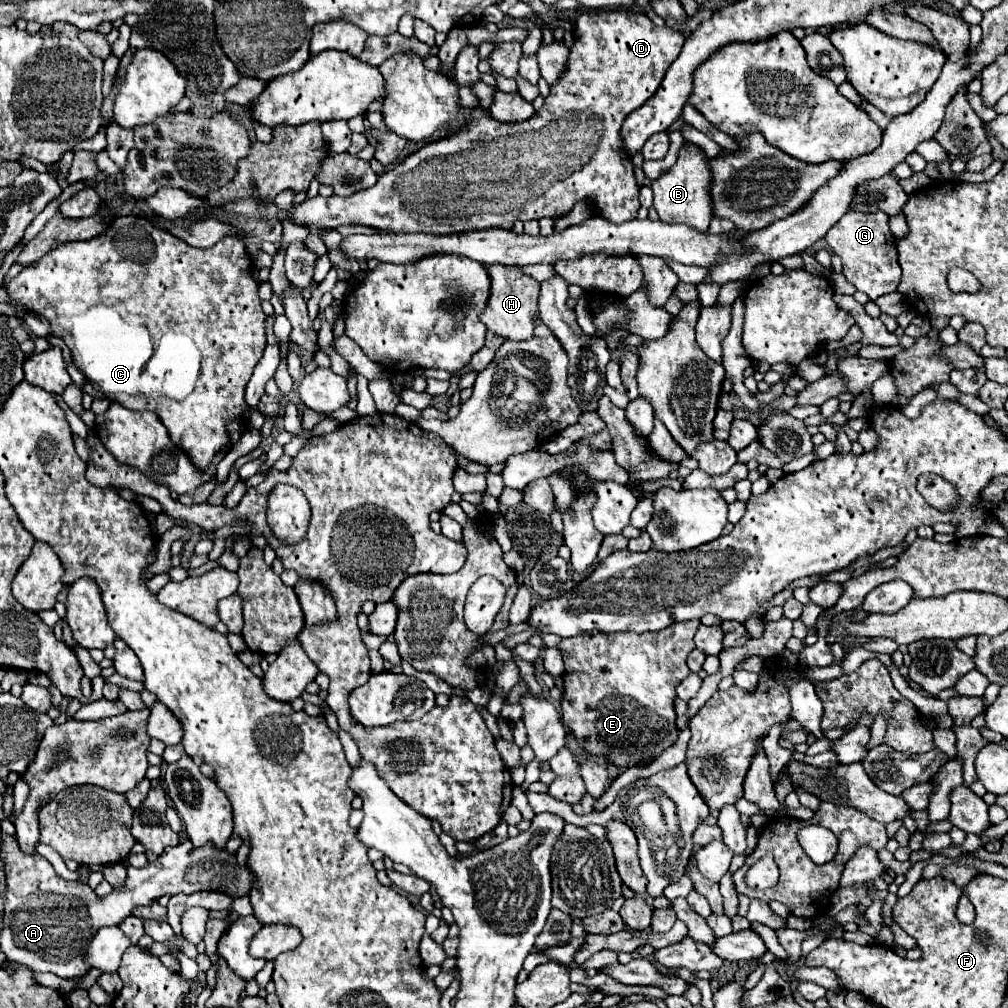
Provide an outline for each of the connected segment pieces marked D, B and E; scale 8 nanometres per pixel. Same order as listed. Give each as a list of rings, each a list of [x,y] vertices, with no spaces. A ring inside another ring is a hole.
[[[625,9],[583,11],[575,21],[573,37],[575,43],[565,75],[551,87],[545,105],[525,123],[505,125],[481,111],[473,111],[457,133],[411,153],[405,161],[383,173],[373,187],[345,199],[339,195],[315,195],[299,205],[291,205],[287,219],[293,225],[321,229],[359,223],[381,233],[449,235],[469,229],[509,229],[515,221],[541,217],[555,219],[557,215],[567,215],[581,199],[595,205],[595,213],[613,223],[635,219],[639,187],[633,177],[633,163],[623,151],[619,129],[623,119],[657,91],[665,71],[677,59],[685,37],[669,27],[653,25],[645,13]]]
[[[685,145],[679,153],[677,163],[659,179],[651,183],[653,189],[653,207],[659,213],[659,221],[663,223],[685,223],[697,231],[707,231],[713,219],[711,199],[709,199],[709,167],[705,163],[705,155],[695,145]]]
[[[693,619],[669,625],[663,631],[615,631],[597,635],[575,635],[559,643],[565,661],[561,723],[571,729],[571,733],[575,733],[577,743],[589,757],[605,759],[605,755],[609,755],[609,759],[613,759],[617,767],[649,765],[663,753],[663,749],[675,745],[679,737],[679,729],[675,725],[675,687],[689,675],[685,659],[695,647],[693,635],[699,625],[701,623]]]

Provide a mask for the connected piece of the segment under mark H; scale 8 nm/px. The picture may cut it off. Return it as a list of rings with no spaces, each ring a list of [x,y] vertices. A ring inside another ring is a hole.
[[[487,265],[491,277],[491,297],[487,303],[481,321],[489,331],[507,339],[507,341],[529,341],[535,333],[535,317],[537,317],[537,299],[539,299],[539,283],[521,273],[517,267],[507,265]]]

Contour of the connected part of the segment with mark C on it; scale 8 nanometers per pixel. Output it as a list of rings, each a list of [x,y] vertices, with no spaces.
[[[117,217],[105,233],[99,237],[93,237],[89,241],[75,241],[75,243],[65,243],[59,245],[57,249],[49,251],[45,257],[39,261],[23,267],[23,271],[11,279],[7,285],[7,293],[21,301],[29,311],[39,313],[47,317],[51,323],[51,335],[59,337],[65,341],[65,345],[71,349],[71,355],[75,359],[75,365],[79,371],[91,381],[91,385],[109,401],[117,401],[127,409],[133,411],[153,411],[161,419],[161,423],[167,427],[171,441],[185,451],[185,455],[191,459],[193,467],[197,471],[207,471],[213,459],[221,453],[225,445],[231,445],[231,435],[227,431],[227,425],[233,421],[241,421],[245,411],[251,411],[251,407],[245,403],[245,387],[247,381],[251,379],[255,363],[261,359],[265,345],[267,345],[267,315],[261,309],[261,299],[257,295],[257,283],[251,277],[253,263],[239,239],[225,237],[217,245],[209,249],[197,249],[189,247],[187,243],[181,243],[175,235],[169,235],[169,231],[161,231],[161,227],[153,225],[145,217]]]

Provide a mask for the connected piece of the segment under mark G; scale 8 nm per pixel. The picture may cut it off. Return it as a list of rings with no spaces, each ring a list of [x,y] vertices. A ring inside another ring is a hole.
[[[849,211],[837,221],[835,229],[829,229],[829,233],[825,235],[831,251],[837,253],[843,261],[843,275],[847,277],[847,281],[855,285],[857,291],[867,293],[869,299],[893,293],[901,279],[895,237],[887,225],[887,219],[889,217],[883,211],[875,211],[869,215]]]

